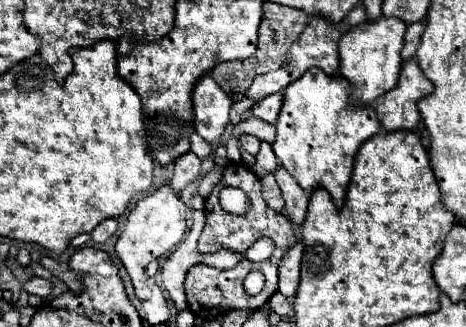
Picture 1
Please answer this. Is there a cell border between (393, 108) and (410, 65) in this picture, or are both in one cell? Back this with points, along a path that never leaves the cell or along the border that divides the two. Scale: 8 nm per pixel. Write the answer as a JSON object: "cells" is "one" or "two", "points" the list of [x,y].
{"cells":"one","points":[[387,102],[410,88]]}

